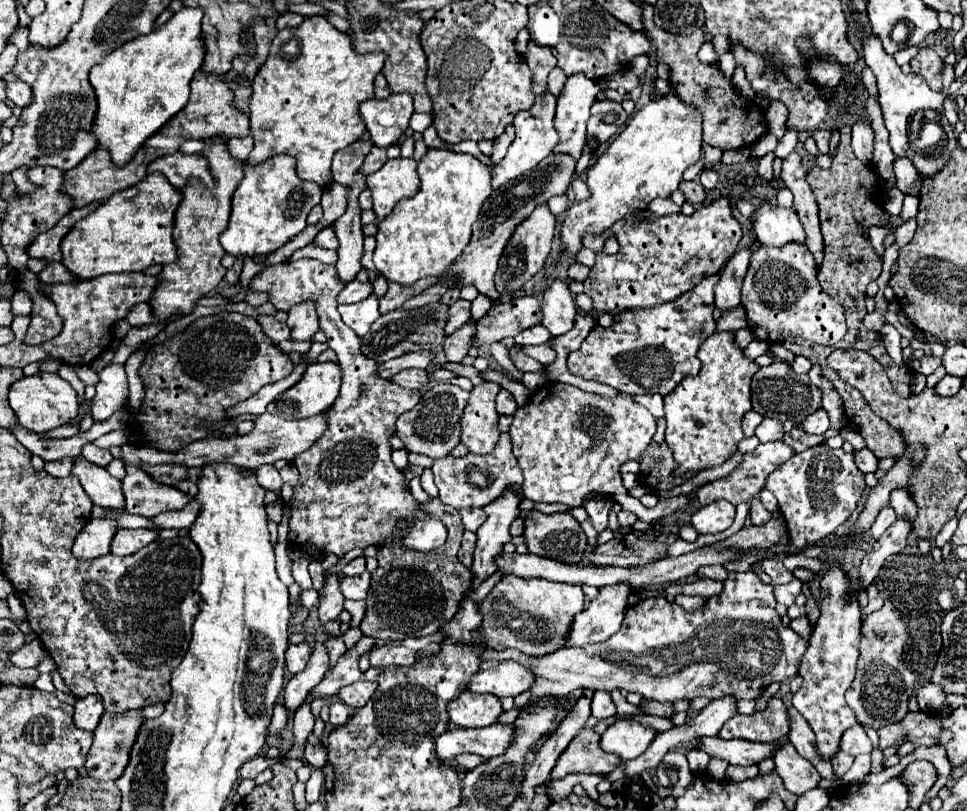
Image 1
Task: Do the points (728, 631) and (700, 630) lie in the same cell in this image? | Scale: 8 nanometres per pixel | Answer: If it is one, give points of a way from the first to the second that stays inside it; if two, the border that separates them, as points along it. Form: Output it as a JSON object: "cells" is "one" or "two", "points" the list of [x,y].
{"cells":"one","points":[[714,631]]}

